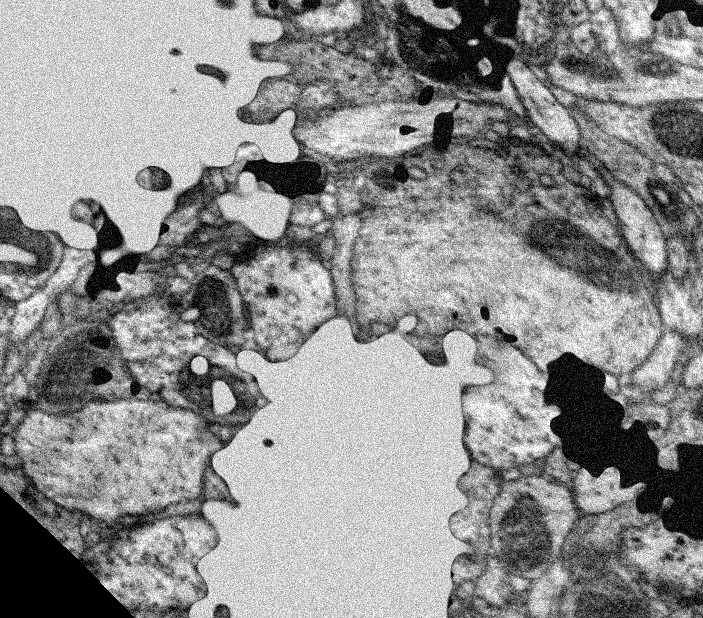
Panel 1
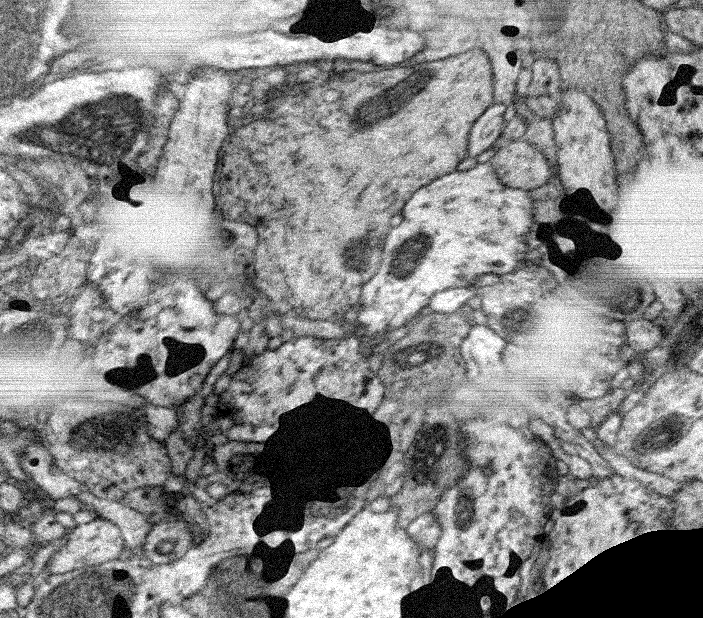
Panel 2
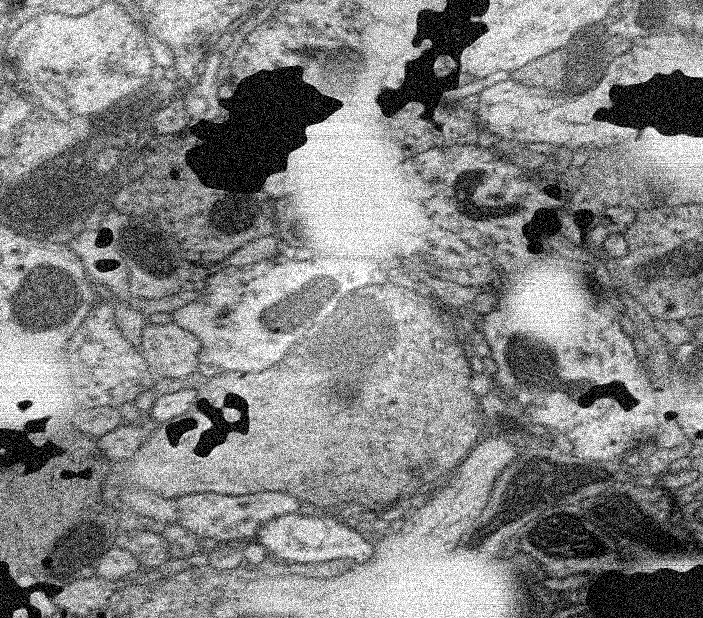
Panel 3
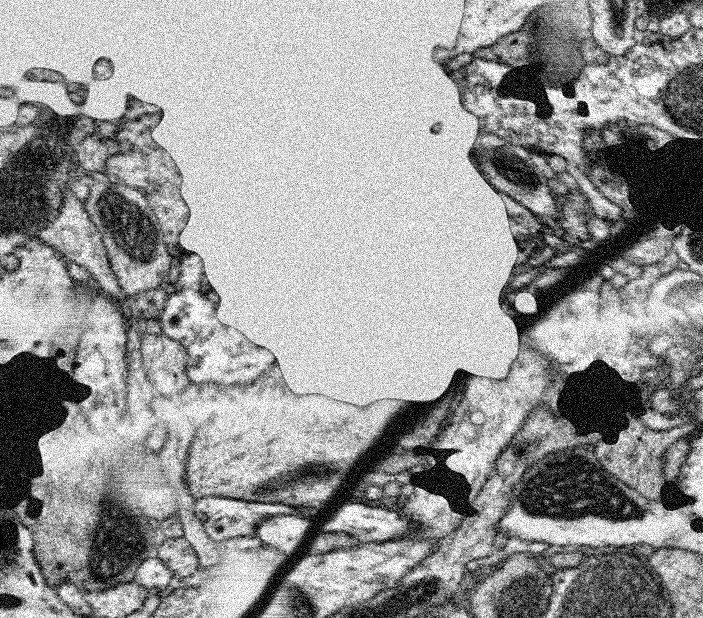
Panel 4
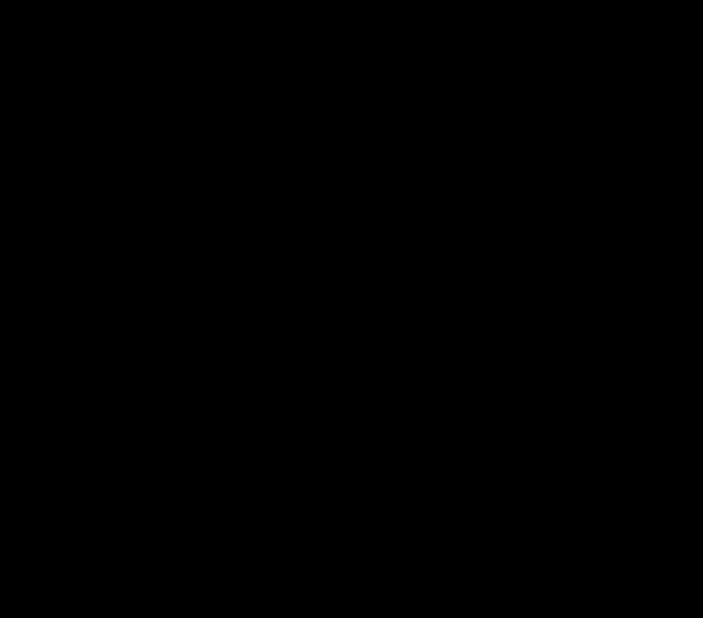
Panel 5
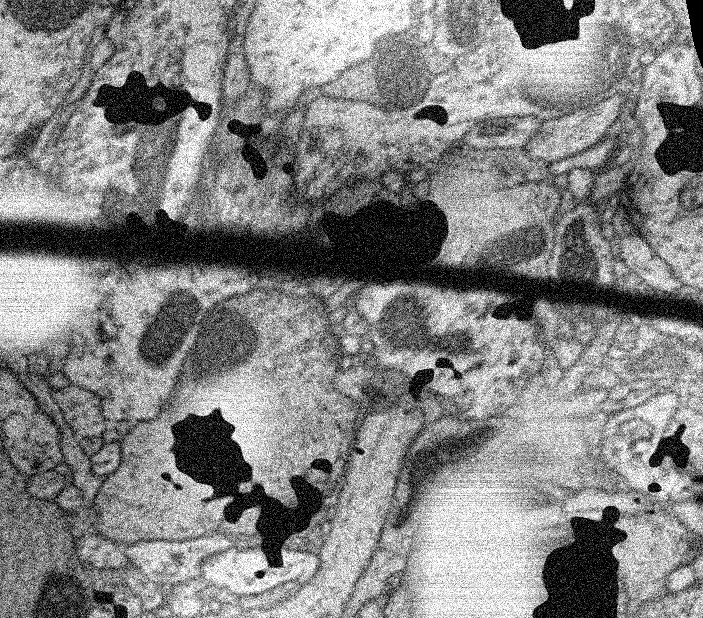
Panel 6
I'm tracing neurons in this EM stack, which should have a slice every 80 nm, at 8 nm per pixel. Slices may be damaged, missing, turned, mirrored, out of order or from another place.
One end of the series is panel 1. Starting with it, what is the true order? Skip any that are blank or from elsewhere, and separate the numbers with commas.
1, 2, 4, 6, 3

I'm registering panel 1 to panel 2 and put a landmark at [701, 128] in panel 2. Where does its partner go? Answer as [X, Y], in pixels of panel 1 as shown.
[687, 558]

